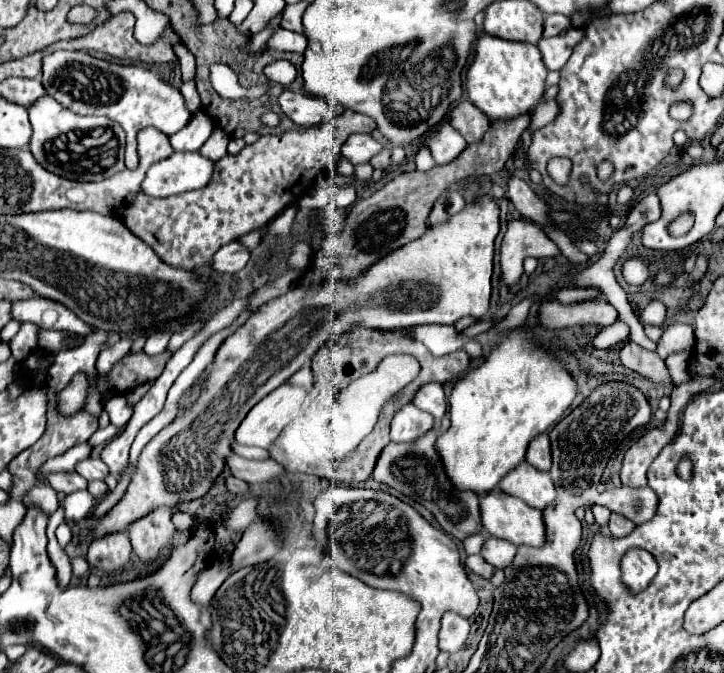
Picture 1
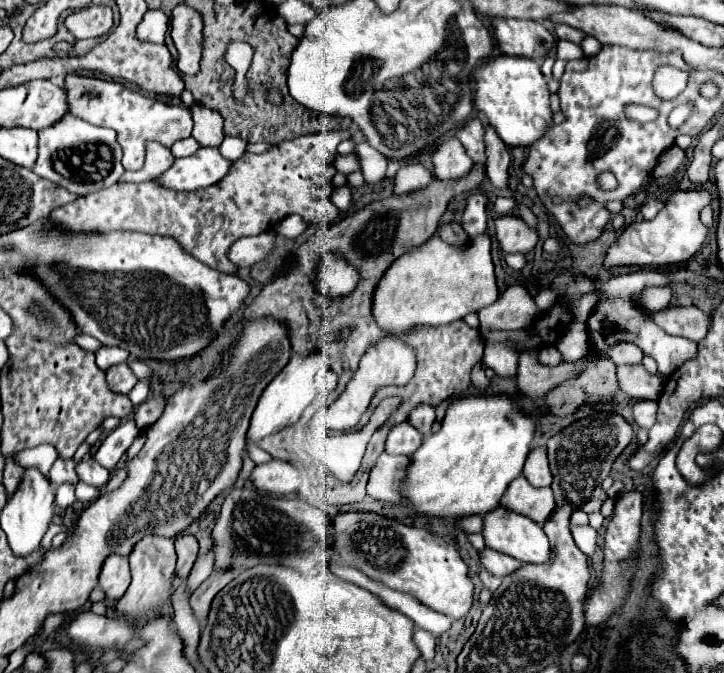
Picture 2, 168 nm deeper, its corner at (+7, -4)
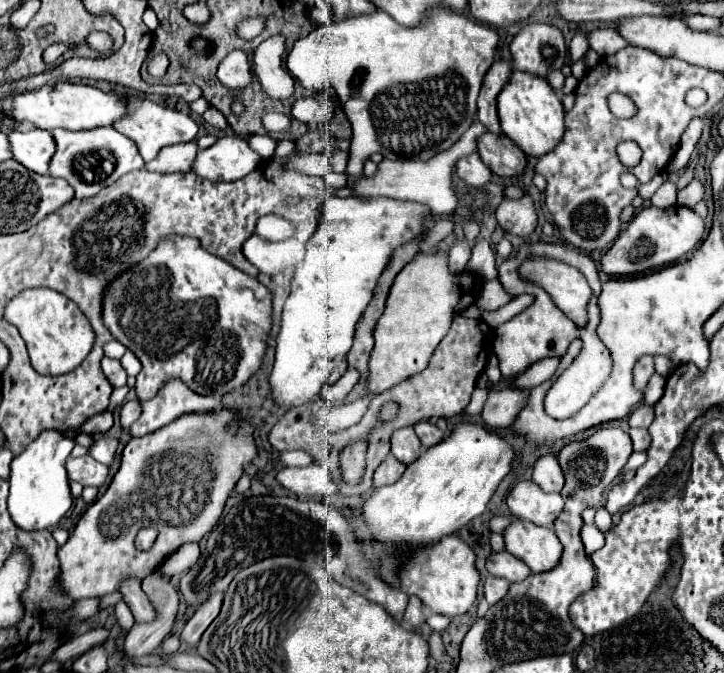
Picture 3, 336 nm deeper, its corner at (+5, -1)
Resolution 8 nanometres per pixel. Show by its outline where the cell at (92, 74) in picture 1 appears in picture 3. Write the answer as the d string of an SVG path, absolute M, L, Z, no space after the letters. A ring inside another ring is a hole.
M124 93L124 99L126 99L126 115L122 119L118 119L112 127L136 143L138 153L144 161L152 161L158 155L158 151L166 145L194 141L194 137L198 133L198 125L188 115L184 115L176 109L170 109L170 107L158 105L144 97Z

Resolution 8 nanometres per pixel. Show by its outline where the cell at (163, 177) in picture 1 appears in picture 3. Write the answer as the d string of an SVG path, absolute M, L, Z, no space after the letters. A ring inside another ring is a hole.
M220 137L212 147L198 151L192 173L208 181L236 181L262 165L262 157L254 153L242 137Z

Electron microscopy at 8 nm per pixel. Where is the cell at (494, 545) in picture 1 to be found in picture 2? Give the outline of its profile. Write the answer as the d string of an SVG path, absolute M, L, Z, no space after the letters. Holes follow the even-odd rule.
M484 548L484 550L480 552L480 562L482 562L482 566L484 566L490 574L494 574L494 576L498 576L498 578L508 576L508 574L516 572L516 570L522 566L516 558L510 558L510 556L506 556L506 554L502 554L502 552L496 552L496 550L492 550L492 548Z

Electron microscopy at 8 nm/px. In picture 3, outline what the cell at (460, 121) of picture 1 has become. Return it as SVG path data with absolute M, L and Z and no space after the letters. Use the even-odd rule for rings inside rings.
M484 133L478 137L478 153L484 165L500 177L520 175L526 167L526 155L508 137L494 137L492 133Z

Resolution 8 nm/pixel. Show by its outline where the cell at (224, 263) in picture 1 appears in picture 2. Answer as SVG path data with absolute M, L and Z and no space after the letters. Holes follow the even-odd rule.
M268 230L264 234L240 238L238 242L232 244L228 256L238 268L250 268L254 264L268 260L274 246L276 246L276 234L272 230Z

